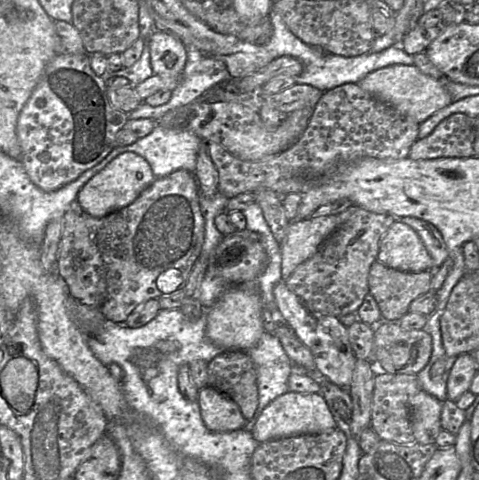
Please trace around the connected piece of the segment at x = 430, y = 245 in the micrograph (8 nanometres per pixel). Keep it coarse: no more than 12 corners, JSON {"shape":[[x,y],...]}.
{"shape":[[416,217],[397,220],[416,231],[435,268],[448,257],[439,230]]}

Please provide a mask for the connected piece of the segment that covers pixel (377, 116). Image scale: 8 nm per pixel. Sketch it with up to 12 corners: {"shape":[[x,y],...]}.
{"shape":[[346,83],[282,152],[206,144],[227,199],[304,194],[364,158],[408,157],[419,125]]}

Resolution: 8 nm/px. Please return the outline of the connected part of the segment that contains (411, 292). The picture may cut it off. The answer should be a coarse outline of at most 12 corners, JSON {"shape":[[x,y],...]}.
{"shape":[[376,260],[369,294],[381,320],[397,322],[430,290],[432,271],[403,272]]}

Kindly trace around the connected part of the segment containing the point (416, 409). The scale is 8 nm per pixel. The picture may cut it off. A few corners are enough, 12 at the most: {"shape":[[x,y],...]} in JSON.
{"shape":[[424,390],[409,400],[415,442],[435,443],[442,402]]}

